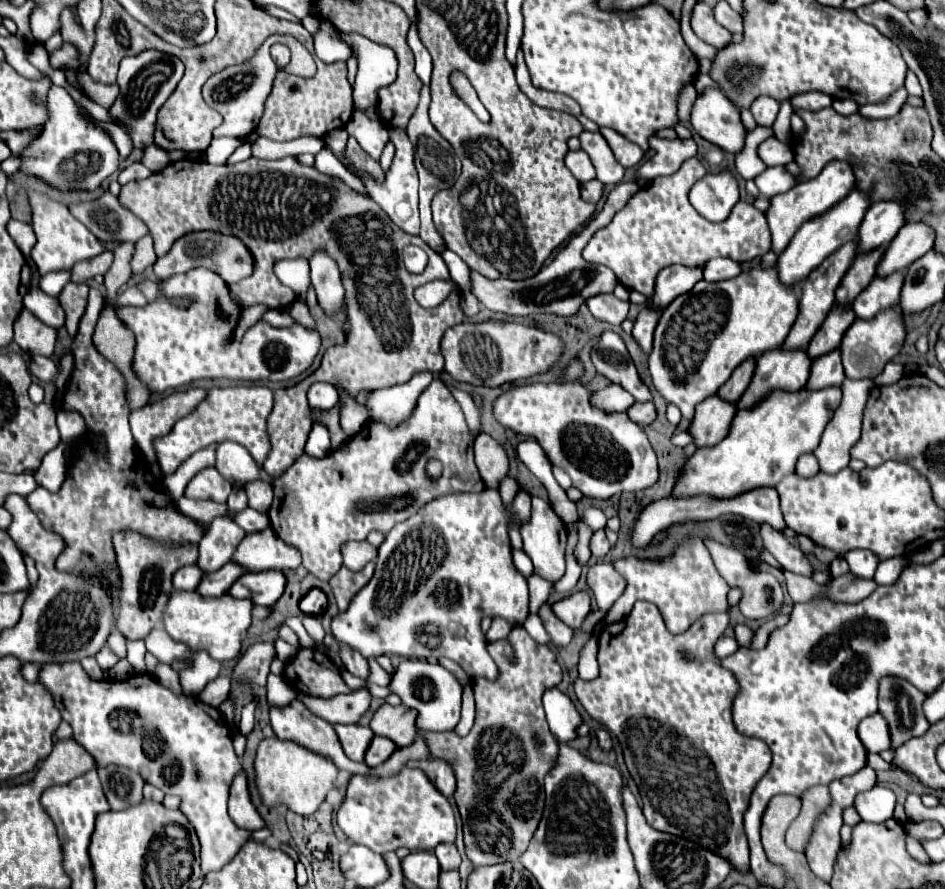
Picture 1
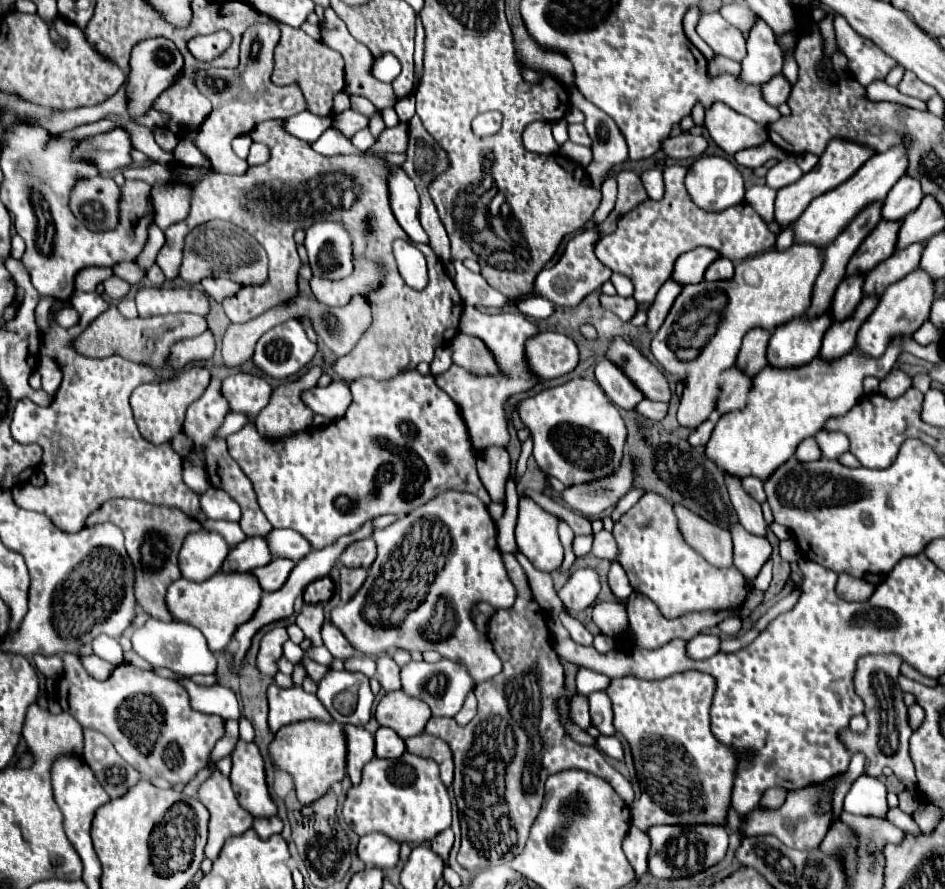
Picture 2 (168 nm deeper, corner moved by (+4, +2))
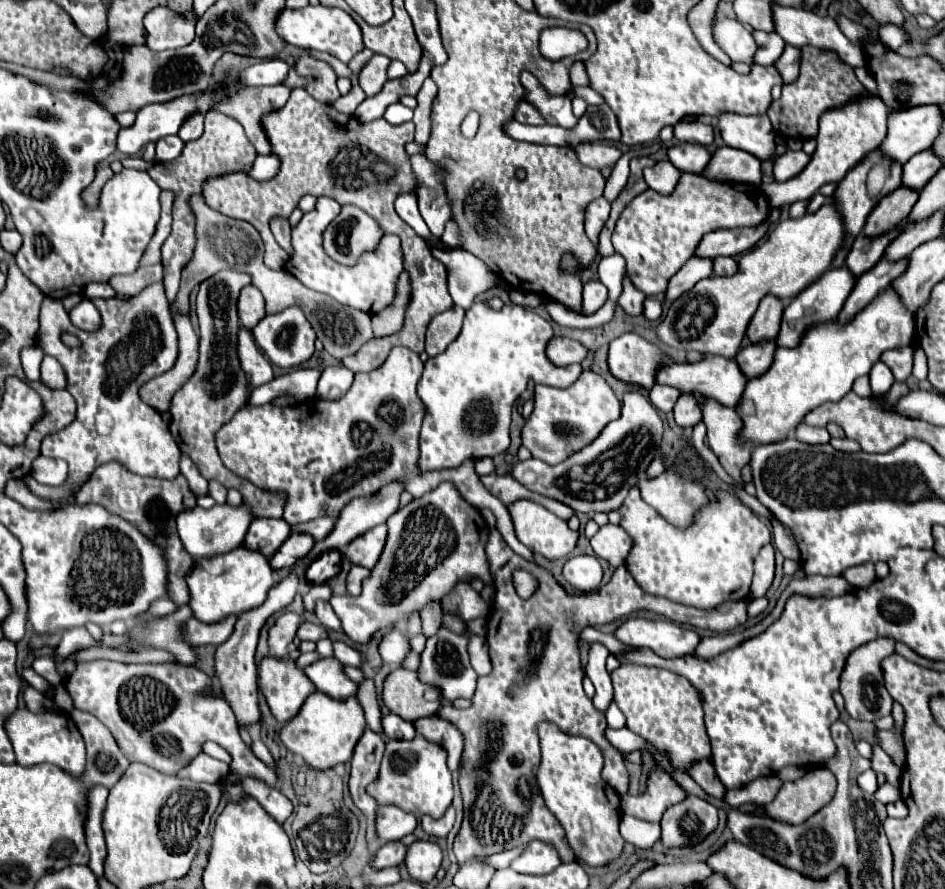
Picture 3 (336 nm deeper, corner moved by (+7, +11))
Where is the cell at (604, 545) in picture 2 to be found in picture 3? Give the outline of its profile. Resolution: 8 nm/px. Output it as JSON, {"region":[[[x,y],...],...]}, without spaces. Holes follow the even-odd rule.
{"region":[[[603,525],[597,535],[591,539],[591,547],[597,553],[597,557],[605,559],[613,567],[619,567],[625,563],[625,557],[631,549],[631,537],[619,527],[619,525]]]}

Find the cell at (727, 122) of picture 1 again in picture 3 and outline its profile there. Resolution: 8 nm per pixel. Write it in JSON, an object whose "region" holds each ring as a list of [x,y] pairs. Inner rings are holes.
{"region":[[[717,115],[717,129],[725,145],[743,149],[765,161],[775,149],[775,135],[767,115]]]}

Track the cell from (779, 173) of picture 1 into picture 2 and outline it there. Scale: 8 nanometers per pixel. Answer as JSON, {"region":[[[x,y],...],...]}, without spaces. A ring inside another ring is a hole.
{"region":[[[788,154],[782,162],[778,162],[774,168],[768,170],[766,174],[766,184],[774,190],[780,190],[788,184],[794,184],[802,176],[802,170],[796,164],[796,156]]]}

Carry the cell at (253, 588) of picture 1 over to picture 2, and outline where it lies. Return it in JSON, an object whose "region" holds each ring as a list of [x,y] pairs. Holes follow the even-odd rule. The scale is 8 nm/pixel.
{"region":[[[274,558],[270,564],[252,570],[252,574],[258,578],[262,590],[274,592],[274,590],[282,588],[282,584],[286,582],[286,578],[288,578],[288,574],[290,574],[292,568],[294,568],[294,562],[292,560]]]}

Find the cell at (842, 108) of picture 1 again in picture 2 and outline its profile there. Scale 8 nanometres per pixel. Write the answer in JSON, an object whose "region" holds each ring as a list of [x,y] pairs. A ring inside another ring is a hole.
{"region":[[[874,80],[872,84],[866,86],[866,92],[868,92],[870,100],[890,100],[890,102],[898,102],[898,104],[904,104],[904,106],[910,106],[916,110],[924,110],[924,112],[928,110],[922,100],[902,96],[894,86],[888,86],[884,80]]]}

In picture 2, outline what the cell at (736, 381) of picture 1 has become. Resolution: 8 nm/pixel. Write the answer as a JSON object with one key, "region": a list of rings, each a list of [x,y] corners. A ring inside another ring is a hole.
{"region":[[[754,328],[744,336],[744,344],[742,344],[742,350],[738,354],[736,364],[748,376],[756,376],[768,364],[768,360],[766,360],[768,340],[770,340],[770,332],[764,328]]]}

